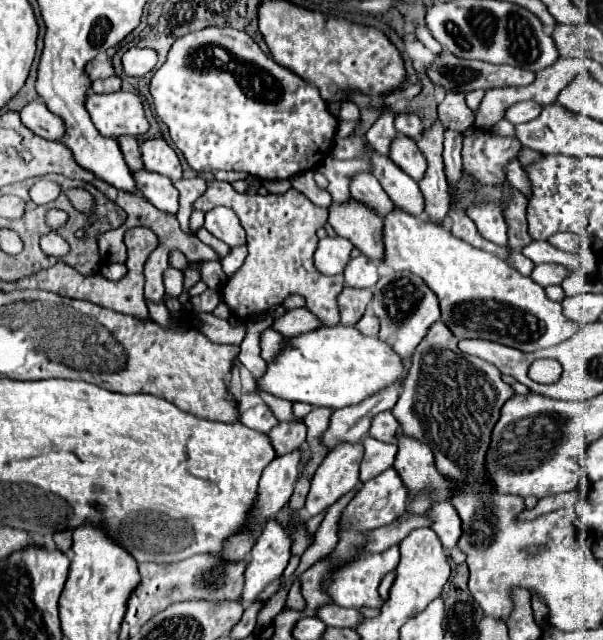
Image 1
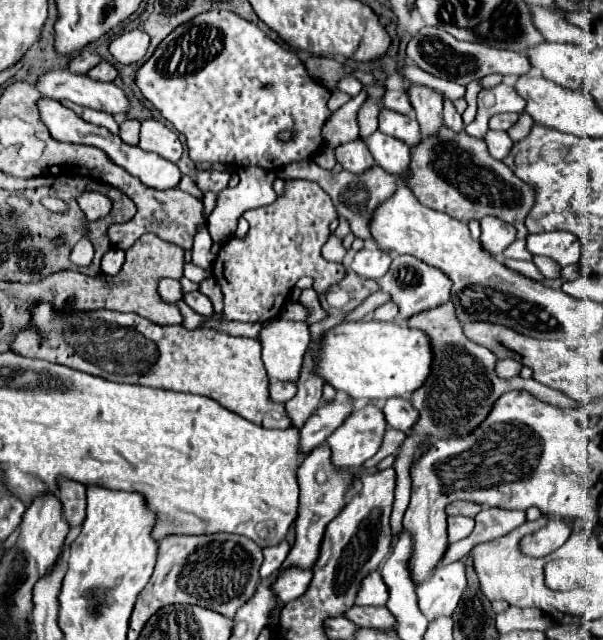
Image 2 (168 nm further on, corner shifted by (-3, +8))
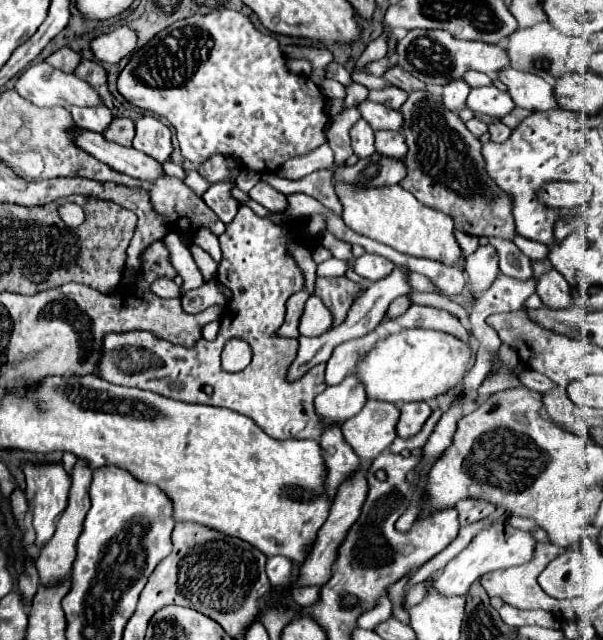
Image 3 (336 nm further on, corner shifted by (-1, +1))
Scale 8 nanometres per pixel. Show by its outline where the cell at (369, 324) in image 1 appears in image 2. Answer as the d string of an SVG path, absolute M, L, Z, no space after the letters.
M383 304L383 306L379 306L379 308L375 308L375 312L373 312L373 320L385 320L385 322L389 322L389 320L393 320L397 316L397 306L395 304Z

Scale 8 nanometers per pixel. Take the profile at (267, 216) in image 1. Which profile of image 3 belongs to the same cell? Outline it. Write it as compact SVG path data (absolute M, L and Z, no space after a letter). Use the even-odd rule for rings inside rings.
M241 205L235 219L227 225L227 231L219 235L223 261L217 279L233 291L233 301L225 307L217 339L199 341L195 347L187 349L155 339L145 331L111 333L103 343L99 377L115 385L153 391L185 403L203 403L237 411L253 419L273 439L291 437L317 441L323 433L323 423L315 413L313 399L325 391L325 363L311 367L309 373L297 381L287 381L287 369L295 361L299 341L277 335L277 329L285 319L287 299L295 291L301 291L305 283L301 269L287 255L287 241L299 235L301 239L311 239L301 221L283 229L265 217L259 217L247 205ZM233 337L241 337L253 347L253 361L241 373L227 373L221 369L219 355L223 345Z

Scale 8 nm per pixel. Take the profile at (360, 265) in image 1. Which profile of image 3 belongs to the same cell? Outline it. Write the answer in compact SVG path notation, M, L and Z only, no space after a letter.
M363 253L357 261L355 261L355 271L369 279L369 281L377 281L377 279L383 279L387 277L391 271L395 269L395 263L381 257L381 255L375 255L375 253Z

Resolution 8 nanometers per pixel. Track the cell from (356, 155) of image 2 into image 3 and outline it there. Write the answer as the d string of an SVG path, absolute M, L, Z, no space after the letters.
M359 119L351 127L351 147L353 147L353 151L359 157L375 153L375 147L373 147L373 129L369 127L369 123L365 119Z

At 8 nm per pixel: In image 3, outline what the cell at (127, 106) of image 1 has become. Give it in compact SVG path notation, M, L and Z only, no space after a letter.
M35 63L17 79L15 91L37 107L95 107L101 97L89 83L47 63Z

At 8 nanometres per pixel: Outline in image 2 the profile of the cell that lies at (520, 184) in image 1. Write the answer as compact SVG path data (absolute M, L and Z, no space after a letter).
M489 130L485 136L489 154L497 160L505 160L513 148L513 140L507 136L507 132L499 132L499 130Z

